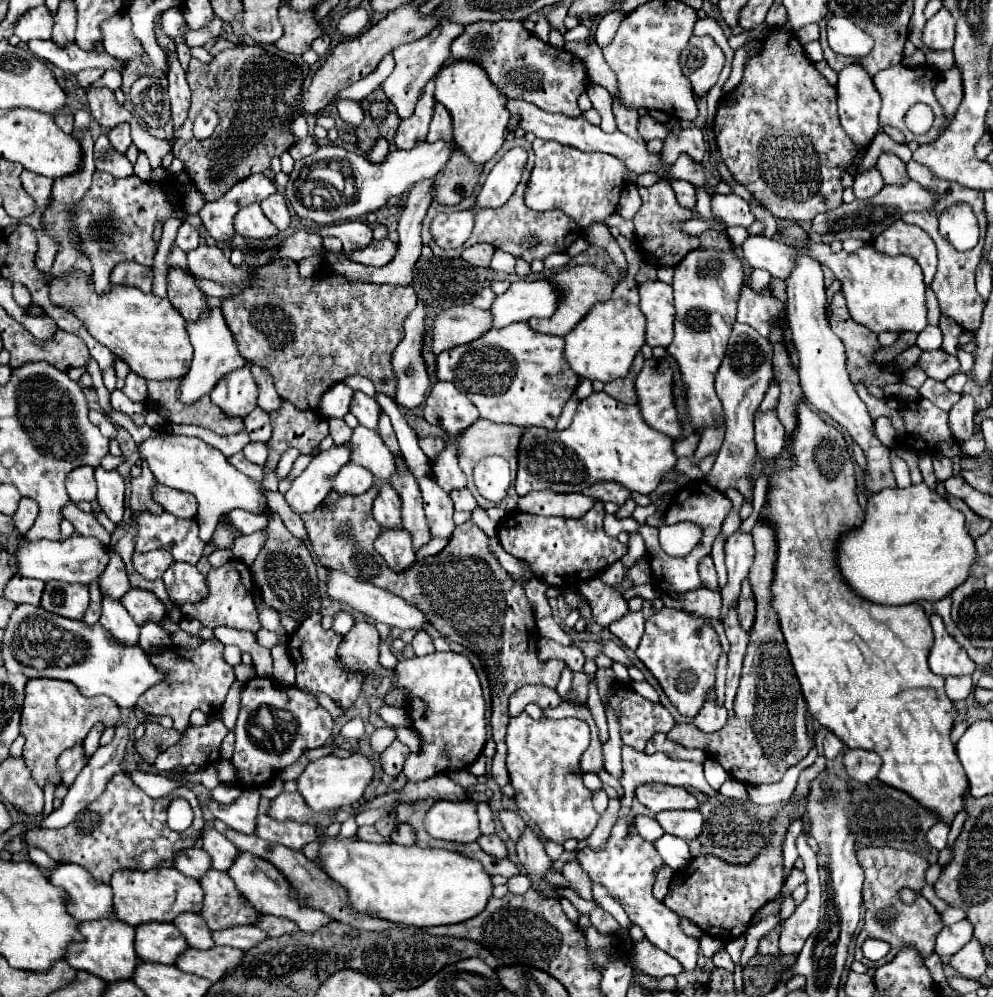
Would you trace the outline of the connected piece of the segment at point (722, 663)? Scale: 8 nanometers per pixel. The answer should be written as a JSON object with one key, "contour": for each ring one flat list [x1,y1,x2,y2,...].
{"contour":[[726,652,720,654,718,668,716,668,716,694,720,704,724,702,724,678,726,678]]}

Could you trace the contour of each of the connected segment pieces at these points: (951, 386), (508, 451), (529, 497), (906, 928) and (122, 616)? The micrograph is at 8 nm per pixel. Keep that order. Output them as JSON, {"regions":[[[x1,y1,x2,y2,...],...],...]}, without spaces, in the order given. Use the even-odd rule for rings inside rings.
{"regions":[[[960,372,960,374,954,374,954,376,950,376,946,382,946,388,948,390,952,390,952,392,962,392,962,388,964,388,964,384,966,384,966,374,964,372]],[[416,416,414,418,416,422,416,434,418,438,426,438,426,436,432,436,432,438,442,438,444,442,452,442,458,446,458,464,462,468,462,472,466,472,468,476,468,488,472,490,474,496,480,496,474,482,472,482,472,468,474,464,484,458,484,456,490,456,490,454,496,454,496,456,502,456,510,462,510,468,512,468,512,474,516,472,516,462,518,462,518,442,520,442,520,436,522,436,522,428,518,426,512,426,512,424,494,424,490,420,484,420,480,418,478,422,470,424,466,430,462,430,462,434,458,436,450,436,446,434,446,430,442,430,440,426,432,426,430,422,426,422,422,416]],[[530,492,518,500,518,510,540,516,580,518,594,504,594,498,584,494,558,494,558,492]],[[872,846,860,848,858,850,858,862,864,868,864,906,866,906,866,916,864,916,864,928,858,934,858,938,856,938,854,958,860,960,862,964,866,964,868,968,878,968,878,966,890,962,904,944,914,946,924,958,928,958,934,952,934,942,936,942,938,932,944,928,942,916,936,912,936,908,924,896,920,896,920,890,926,884,924,882,924,874,926,874,930,864,918,854,912,854,908,850,890,850,888,846,886,848,872,848],[900,888,916,890,918,892,918,900,912,906,902,904,898,900,898,890],[866,938,884,940,892,948,882,960,872,962,872,960,864,958,864,954,860,950,860,946,862,946,862,942]],[[102,596,102,616,100,624,110,630,110,634,122,644,138,644,138,624,130,618,128,610,120,606,118,600]]]}

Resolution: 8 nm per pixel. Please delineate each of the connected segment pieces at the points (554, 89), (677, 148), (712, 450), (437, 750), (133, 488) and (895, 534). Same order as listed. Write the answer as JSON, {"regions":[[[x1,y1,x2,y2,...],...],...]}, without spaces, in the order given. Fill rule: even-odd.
{"regions":[[[518,20,468,24,466,30,454,38,450,52,454,60,468,60,482,66,482,70,506,98,532,102,546,112,580,116,576,100,580,92,586,90,584,66,574,60,566,60,566,66,558,66,558,48,538,40]],[[686,128,679,135,670,134,664,140,664,148,660,154,662,154,662,162,668,162,668,156,678,158,680,154,688,154,696,162,702,162,706,154,706,140,704,140,702,130]],[[725,424,718,426,718,428,706,428,703,430,700,436,700,444,692,456,692,464,696,466,702,458,710,456,710,454,716,454,722,446,722,442,725,435]],[[434,652,398,662,398,686,410,702,412,726,422,738,418,754,410,754,404,764,406,782,422,782,436,772,468,768,486,742,486,702,480,678,470,658,458,652]],[[142,462,142,474,138,478,132,478,130,482,130,509,133,513,150,511,158,514,162,512,162,506,152,502,154,486,158,486,158,482,154,482,150,468,146,466,146,462]],[[926,484,870,494,862,526,846,530,836,550,836,564,844,582,858,596,884,606,944,598,968,578,974,558,974,540,964,528,964,514]]]}

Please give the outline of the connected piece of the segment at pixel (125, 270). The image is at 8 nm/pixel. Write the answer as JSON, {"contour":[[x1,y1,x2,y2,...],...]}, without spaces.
{"contour":[[120,262,114,266,110,274,112,284,124,284,124,286,134,286,140,288,142,292,152,290,152,268,142,266,138,262]]}

